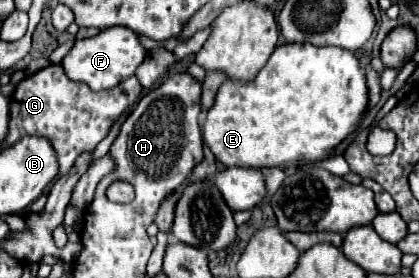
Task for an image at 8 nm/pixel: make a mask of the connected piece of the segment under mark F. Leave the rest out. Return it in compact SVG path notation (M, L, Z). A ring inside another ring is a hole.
M111 26L107 30L101 30L93 38L77 40L61 64L71 80L85 82L91 90L107 90L133 76L137 66L145 60L145 56L147 50L141 46L137 32L125 26Z

